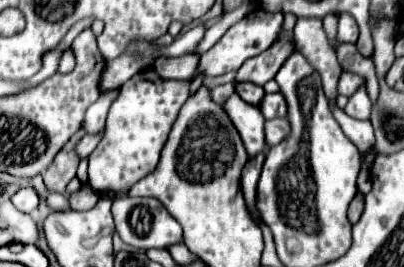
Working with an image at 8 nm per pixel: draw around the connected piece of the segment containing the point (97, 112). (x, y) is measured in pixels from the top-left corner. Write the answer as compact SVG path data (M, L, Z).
M109 90L109 92L103 92L99 94L99 98L87 108L85 112L85 130L89 134L97 134L105 128L105 118L107 118L107 112L109 112L109 106L111 102L117 98L119 90Z

